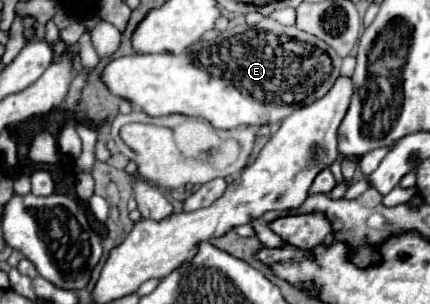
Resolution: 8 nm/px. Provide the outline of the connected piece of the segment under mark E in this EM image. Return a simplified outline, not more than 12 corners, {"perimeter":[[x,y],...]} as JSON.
{"perimeter":[[295,26],[111,60],[149,116],[219,130],[323,98],[341,58]]}

